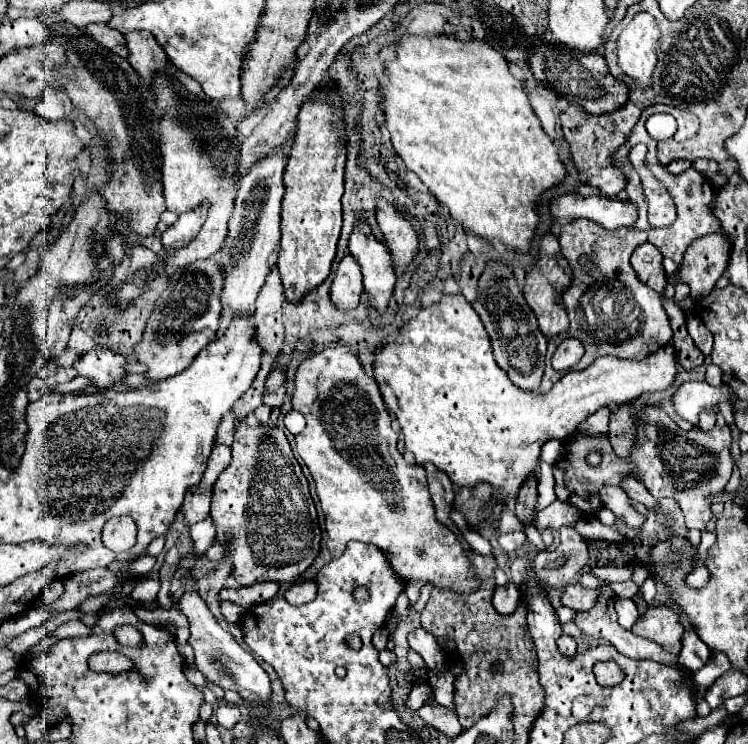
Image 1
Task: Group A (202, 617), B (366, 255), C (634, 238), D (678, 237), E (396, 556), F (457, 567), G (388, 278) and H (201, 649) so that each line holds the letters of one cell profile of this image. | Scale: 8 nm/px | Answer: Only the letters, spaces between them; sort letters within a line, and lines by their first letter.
A H
B G
C
D
E F

